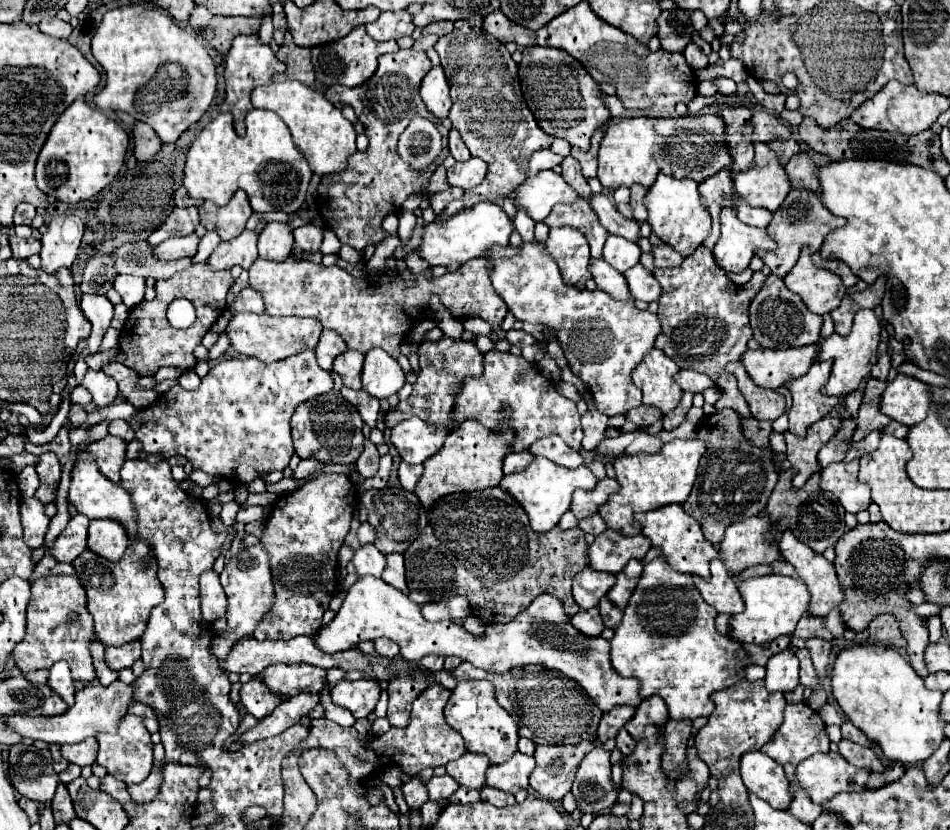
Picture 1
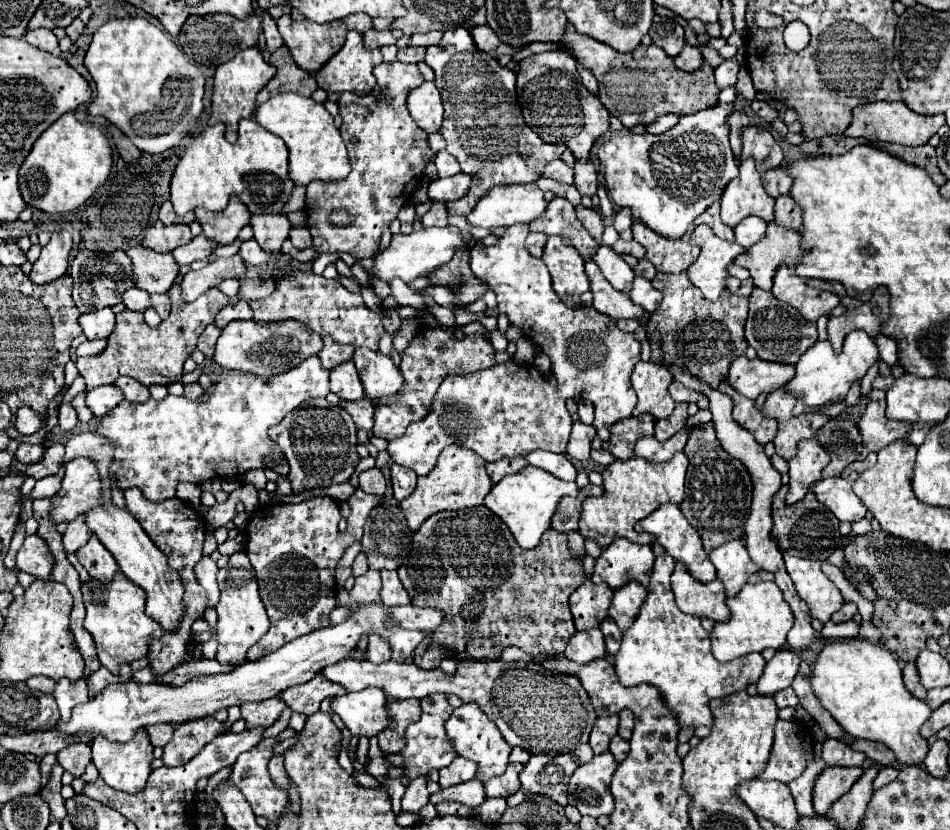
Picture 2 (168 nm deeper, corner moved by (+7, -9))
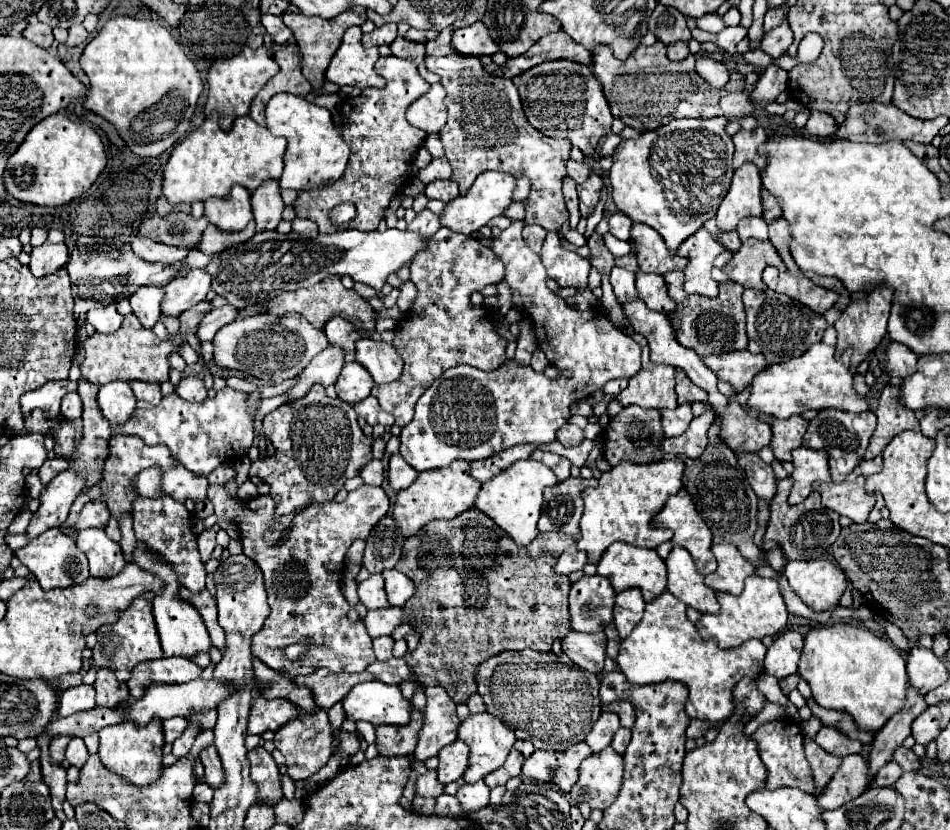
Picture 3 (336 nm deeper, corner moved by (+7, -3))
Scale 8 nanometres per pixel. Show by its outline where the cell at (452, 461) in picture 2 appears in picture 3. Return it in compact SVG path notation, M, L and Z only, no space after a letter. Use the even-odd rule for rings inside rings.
M453 461L447 467L419 473L415 483L397 493L393 507L393 519L401 531L401 537L413 537L421 527L433 519L453 519L473 507L473 501L481 489L481 483L469 477L469 461Z

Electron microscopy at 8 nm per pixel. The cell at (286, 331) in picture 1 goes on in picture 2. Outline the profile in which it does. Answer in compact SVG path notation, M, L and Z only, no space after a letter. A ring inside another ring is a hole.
M289 319L265 325L257 321L231 321L219 335L213 359L225 369L271 377L283 373L285 369L291 369L293 365L299 365L311 355L317 355L321 351L321 345L321 337L299 321Z

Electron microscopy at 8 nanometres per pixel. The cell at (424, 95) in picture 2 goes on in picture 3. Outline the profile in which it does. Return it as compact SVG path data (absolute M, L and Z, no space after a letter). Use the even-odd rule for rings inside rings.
M441 83L433 85L429 93L413 101L407 109L407 121L425 131L425 133L439 133L447 121L447 107L445 107L445 89Z

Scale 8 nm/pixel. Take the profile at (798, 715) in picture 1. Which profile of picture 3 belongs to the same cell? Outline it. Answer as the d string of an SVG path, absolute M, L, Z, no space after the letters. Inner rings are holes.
M779 719L779 721L771 721L771 723L763 723L755 733L753 733L753 741L757 743L757 751L761 761L767 767L767 789L773 791L777 787L797 787L805 793L811 795L821 795L821 791L817 791L815 783L813 783L813 771L805 759L803 753L803 735L801 729L795 721L791 719Z

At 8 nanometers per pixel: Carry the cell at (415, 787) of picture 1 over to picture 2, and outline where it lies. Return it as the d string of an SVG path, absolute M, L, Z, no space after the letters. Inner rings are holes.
M417 777L407 785L407 791L403 795L403 811L419 813L429 803L429 791L427 791L427 777Z

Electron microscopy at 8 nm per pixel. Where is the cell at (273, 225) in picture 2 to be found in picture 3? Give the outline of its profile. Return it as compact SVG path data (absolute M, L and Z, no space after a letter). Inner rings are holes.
M263 183L257 191L251 193L251 205L257 231L273 231L279 225L281 211L285 207L279 183Z

